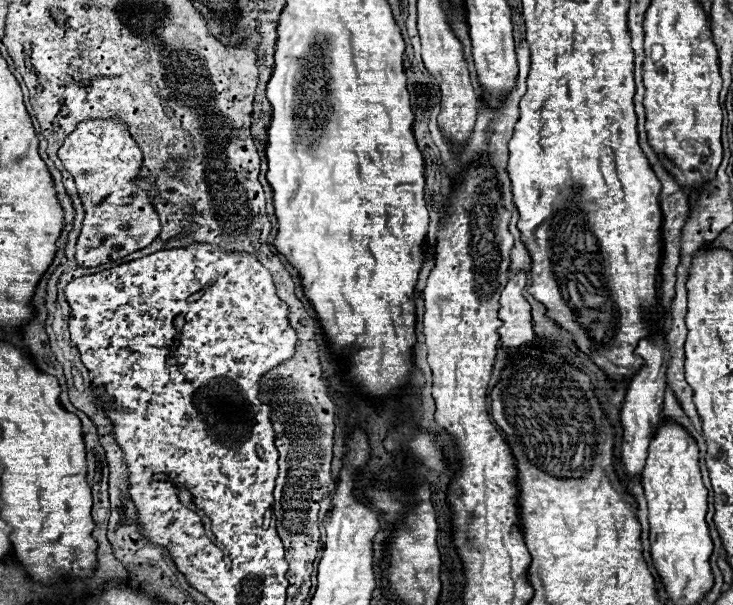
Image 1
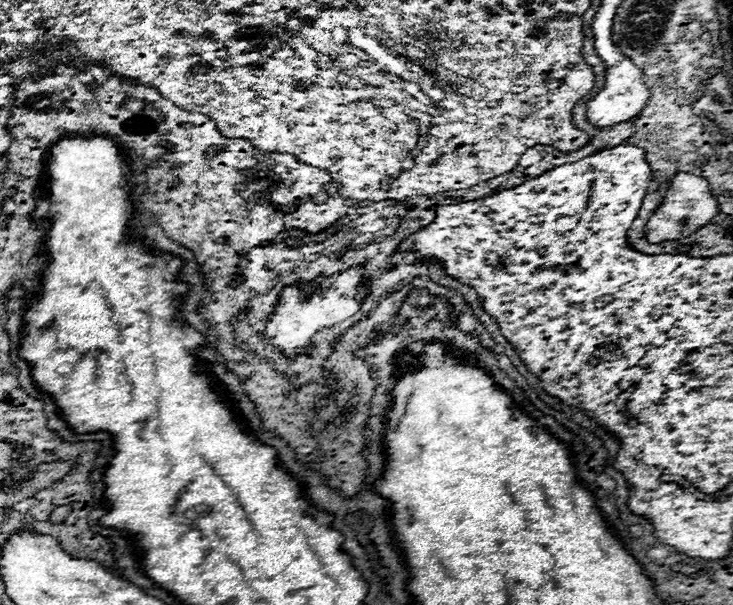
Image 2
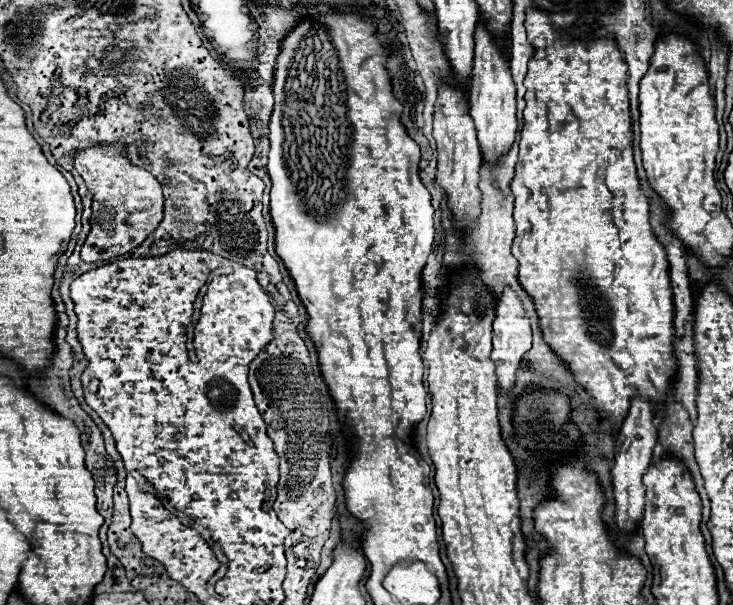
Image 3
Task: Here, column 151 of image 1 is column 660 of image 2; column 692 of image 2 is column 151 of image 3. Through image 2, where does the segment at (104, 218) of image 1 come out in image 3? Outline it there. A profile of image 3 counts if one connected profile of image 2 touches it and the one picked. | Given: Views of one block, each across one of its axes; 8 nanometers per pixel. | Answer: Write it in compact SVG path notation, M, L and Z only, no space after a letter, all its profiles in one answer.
M92 146L80 150L76 154L74 168L86 180L86 186L94 196L90 216L92 230L80 252L84 262L100 262L126 254L140 246L146 236L156 230L162 220L164 206L162 186L150 172L132 166L122 146Z

